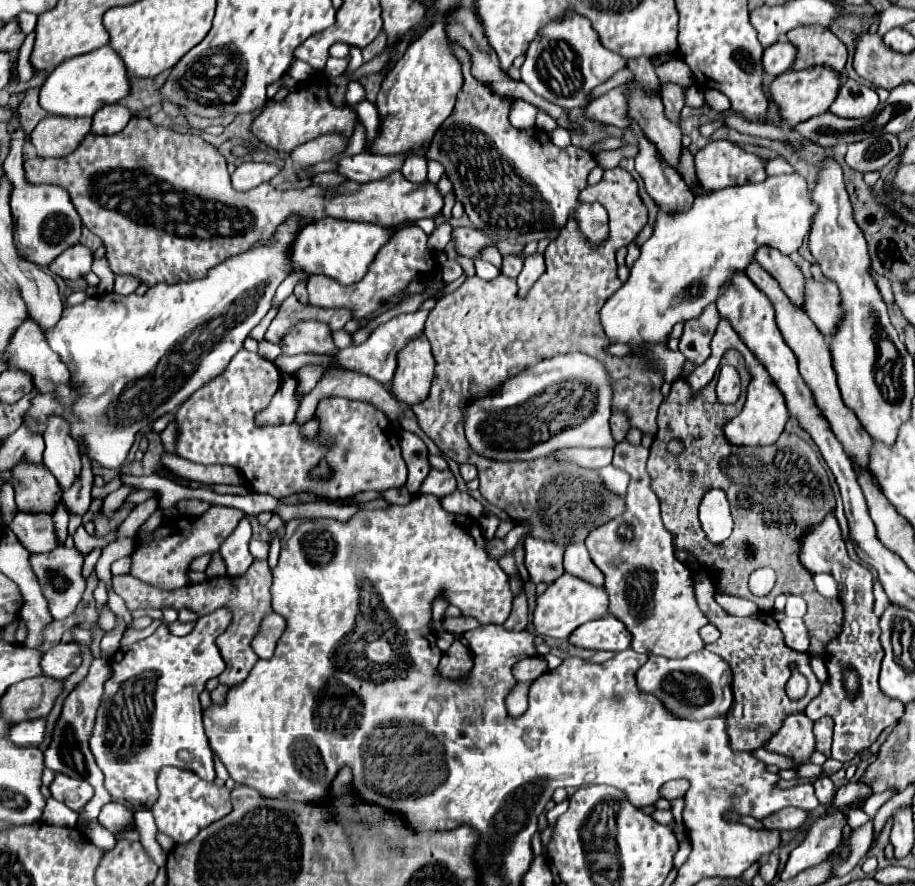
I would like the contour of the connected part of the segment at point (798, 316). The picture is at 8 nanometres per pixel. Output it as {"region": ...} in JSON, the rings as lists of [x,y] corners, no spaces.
{"region":[[[752,262],[746,270],[746,276],[756,284],[758,290],[762,290],[770,302],[774,304],[774,310],[776,310],[776,324],[786,340],[786,344],[792,348],[792,352],[796,354],[798,358],[798,366],[800,366],[800,374],[804,378],[804,382],[808,384],[808,388],[814,392],[814,398],[816,398],[816,404],[820,406],[820,410],[824,412],[826,420],[832,424],[832,430],[836,432],[836,436],[840,436],[840,444],[844,448],[844,452],[848,452],[848,458],[850,462],[870,474],[872,482],[876,484],[876,488],[880,488],[874,472],[870,470],[870,452],[872,452],[872,444],[870,444],[870,436],[866,434],[866,430],[860,426],[858,418],[850,412],[850,408],[846,408],[846,404],[842,402],[842,396],[840,396],[840,390],[838,390],[838,384],[836,384],[836,372],[832,368],[832,358],[830,358],[830,348],[824,340],[824,336],[820,334],[820,330],[812,324],[812,320],[802,312],[798,310],[790,300],[788,296],[782,292],[782,288],[776,284],[776,280],[758,264],[758,262]]]}

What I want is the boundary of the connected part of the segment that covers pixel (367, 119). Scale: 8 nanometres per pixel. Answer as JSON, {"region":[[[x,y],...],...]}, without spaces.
{"region":[[[362,100],[362,102],[358,102],[358,104],[350,106],[350,108],[354,108],[354,112],[360,116],[362,124],[366,126],[366,140],[368,142],[374,140],[378,130],[380,130],[380,114],[378,114],[376,106],[372,102],[368,102],[368,100]]]}

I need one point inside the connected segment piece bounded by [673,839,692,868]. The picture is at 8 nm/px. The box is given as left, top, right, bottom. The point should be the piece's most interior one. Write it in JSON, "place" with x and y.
{"place":[680,857]}

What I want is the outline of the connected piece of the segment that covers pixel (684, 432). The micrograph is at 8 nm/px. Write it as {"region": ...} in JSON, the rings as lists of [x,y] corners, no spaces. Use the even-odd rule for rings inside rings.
{"region":[[[736,350],[726,352],[726,364],[740,368],[744,388],[736,404],[722,404],[714,398],[714,380],[700,392],[692,392],[686,380],[676,380],[668,398],[664,398],[660,406],[658,432],[650,448],[648,472],[652,476],[652,490],[660,498],[664,528],[676,534],[680,548],[696,554],[700,566],[708,566],[718,572],[718,586],[726,594],[750,598],[764,612],[774,606],[774,598],[778,594],[802,596],[808,604],[806,626],[812,638],[810,654],[824,656],[824,644],[840,632],[842,604],[840,600],[820,596],[814,588],[812,574],[806,572],[798,560],[798,536],[806,526],[818,522],[824,514],[834,510],[834,494],[826,470],[822,468],[816,452],[796,434],[784,432],[776,444],[764,448],[728,444],[722,428],[738,414],[738,408],[744,406],[750,374],[744,366],[744,356]],[[670,440],[680,440],[684,444],[684,452],[672,456],[666,448]],[[704,484],[716,484],[728,494],[736,522],[732,536],[720,544],[712,544],[706,538],[698,520],[698,504],[706,492]],[[744,546],[750,546],[752,554],[744,552]],[[772,546],[776,546],[778,580],[768,596],[756,598],[748,590],[748,576],[752,570],[768,566],[768,550]]]}

